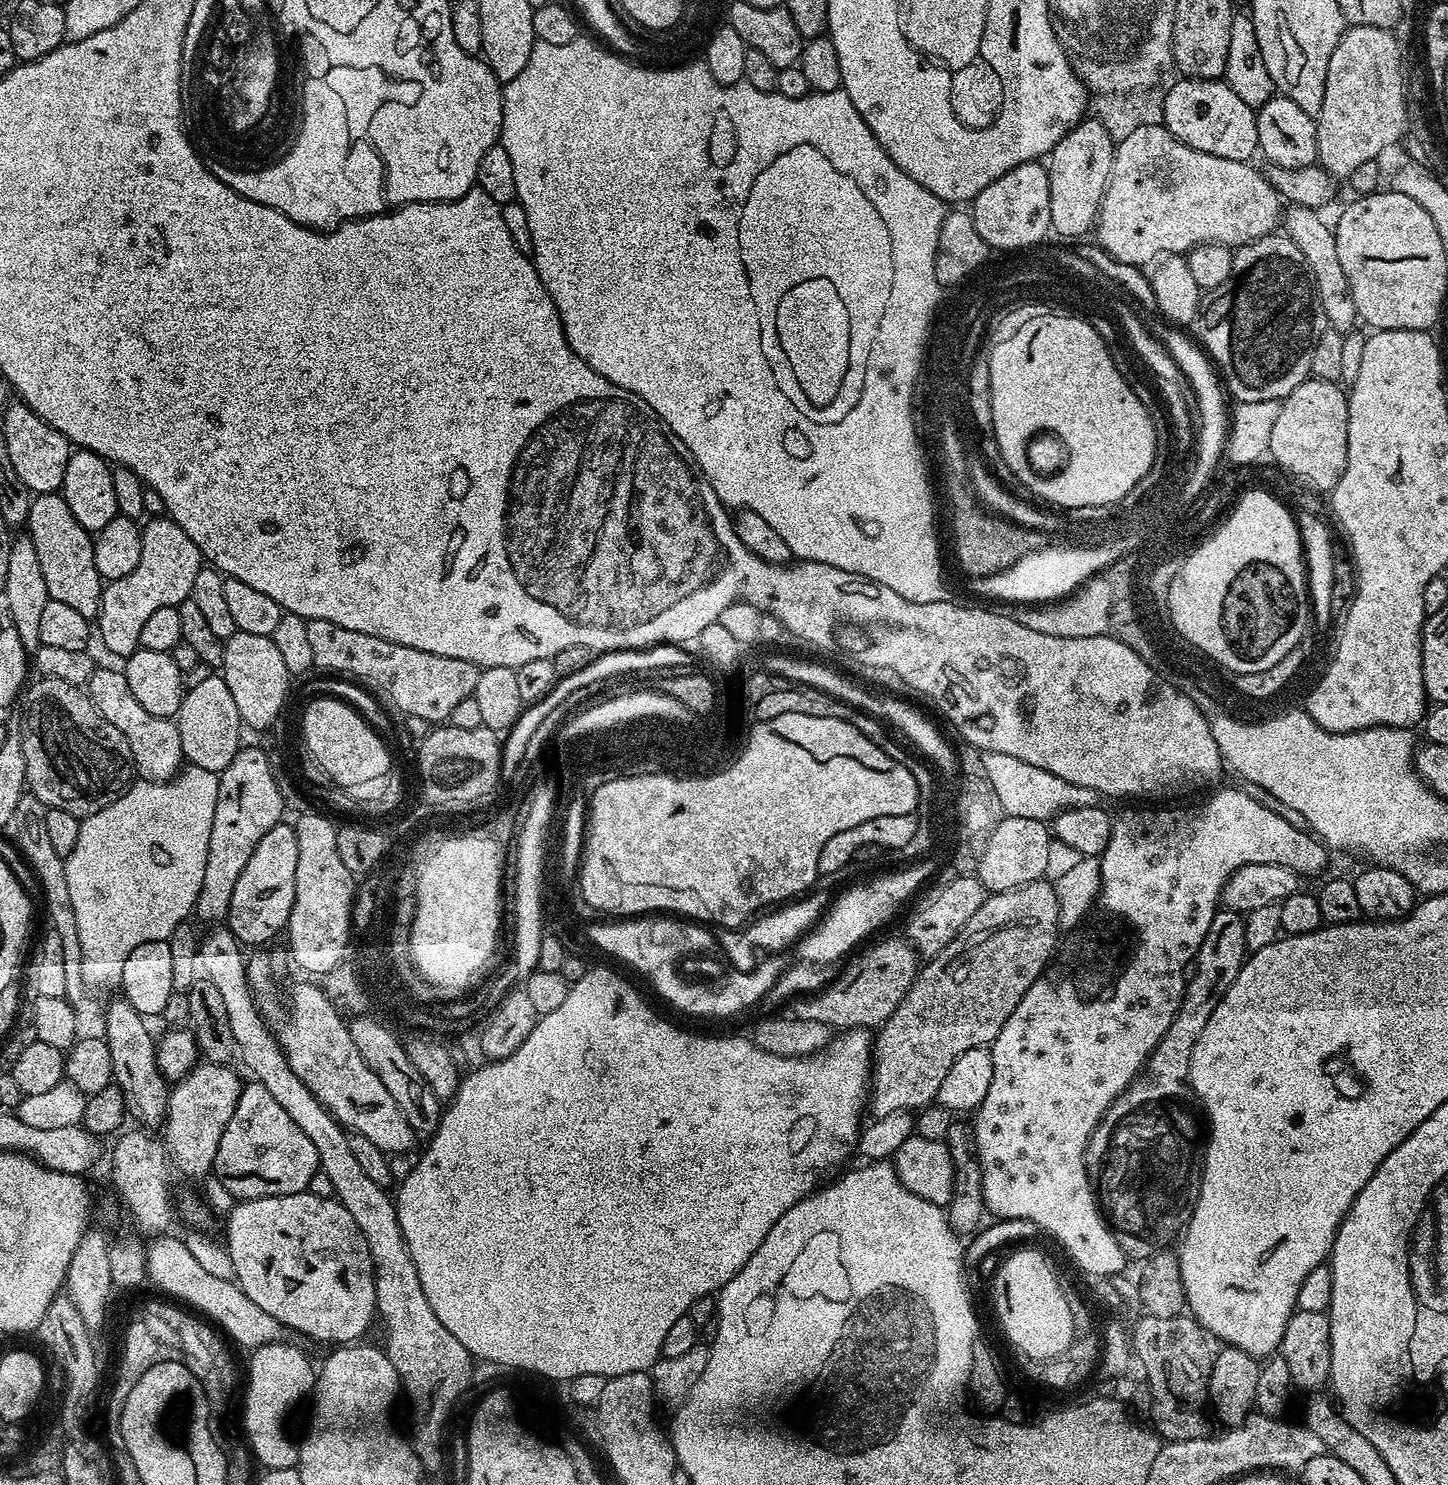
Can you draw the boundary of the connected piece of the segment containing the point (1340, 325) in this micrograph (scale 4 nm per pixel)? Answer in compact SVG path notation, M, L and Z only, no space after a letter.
M1292 204L1288 209L1282 216L1282 228L1294 246L1302 250L1302 258L1306 258L1308 268L1312 271L1312 280L1316 284L1316 293L1320 295L1327 327L1336 328L1343 334L1351 333L1357 327L1358 317L1348 289L1346 270L1342 270L1342 261L1338 259L1335 231L1320 217L1321 213L1317 209L1298 204Z

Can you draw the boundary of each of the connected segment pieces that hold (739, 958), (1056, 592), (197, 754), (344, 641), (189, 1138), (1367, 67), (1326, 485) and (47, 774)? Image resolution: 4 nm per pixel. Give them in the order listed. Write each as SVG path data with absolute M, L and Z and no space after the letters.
M817 887L810 893L789 901L784 905L775 907L756 919L753 919L746 927L739 929L723 929L716 938L717 945L721 946L732 968L738 972L752 972L757 967L758 956L755 952L766 950L770 954L779 953L780 949L789 945L791 947L801 936L819 923L819 919L828 909L832 901L832 893L826 888Z
M1120 544L1112 548L1096 548L1096 552L1047 552L1045 548L1026 554L1014 566L998 574L979 577L980 592L992 600L1013 600L1016 606L1036 606L1041 602L1055 602L1076 591L1096 572L1116 561Z
M213 674L198 686L187 689L186 699L178 713L178 723L185 761L202 770L217 774L224 772L242 747L238 706L234 706L234 697L230 695L230 686L226 686L223 675Z
M325 620L308 621L307 634L314 653L314 665L324 671L321 673L351 678L372 690L377 688L381 693L376 692L384 700L388 699L400 714L424 718L432 726L447 722L450 710L454 710L462 698L473 696L478 686L481 669L462 658L446 658L442 654L414 650L398 642L386 642L386 638L374 638L374 634L346 630L346 626Z
M197 1063L183 1080L175 1081L168 1093L168 1115L162 1125L164 1144L173 1162L188 1176L204 1178L213 1169L215 1146L240 1097L242 1079L234 1069L226 1064Z
M1349 27L1341 37L1326 70L1326 86L1319 116L1315 117L1318 138L1317 163L1335 180L1348 180L1365 162L1375 160L1380 151L1395 147L1407 127L1404 80L1400 70L1400 48L1390 30L1377 27Z
M1309 378L1300 383L1279 405L1280 413L1273 415L1273 430L1270 433L1269 449L1276 460L1275 467L1285 468L1292 476L1305 480L1312 488L1324 494L1331 493L1333 486L1342 478L1348 457L1348 398L1345 389L1330 380Z
M36 678L27 685L22 696L24 717L19 717L22 755L25 758L26 788L31 795L43 802L47 809L66 810L66 814L74 814L81 818L94 814L133 783L134 765L130 754L130 742L118 730L118 726L110 726L102 714L92 704L83 687L66 680Z

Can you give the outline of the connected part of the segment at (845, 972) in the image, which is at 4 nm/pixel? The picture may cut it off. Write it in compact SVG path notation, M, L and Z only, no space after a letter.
M905 939L884 940L860 953L856 958L851 957L839 974L826 987L817 993L795 999L790 1009L797 1019L816 1021L825 1024L829 1028L843 1028L846 1030L868 1030L878 1028L892 1016L894 1010L900 1005L902 998L908 993L909 987L915 980L918 971L917 953Z

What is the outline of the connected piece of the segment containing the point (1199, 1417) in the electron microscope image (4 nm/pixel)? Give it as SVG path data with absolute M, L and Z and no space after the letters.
M1181 1314L1170 1318L1142 1315L1132 1328L1130 1348L1135 1359L1144 1367L1152 1406L1151 1427L1165 1441L1193 1440L1209 1435L1210 1401L1208 1377L1212 1374L1213 1349L1208 1349L1206 1333L1191 1315Z

